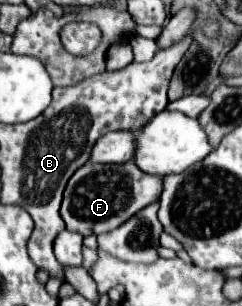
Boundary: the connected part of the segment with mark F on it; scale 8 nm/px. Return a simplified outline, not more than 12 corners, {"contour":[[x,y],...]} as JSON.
{"contour":[[86,162],[60,216],[82,236],[158,202],[164,180],[134,162]]}

